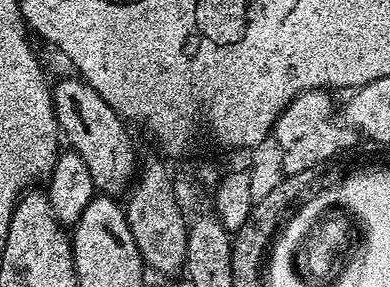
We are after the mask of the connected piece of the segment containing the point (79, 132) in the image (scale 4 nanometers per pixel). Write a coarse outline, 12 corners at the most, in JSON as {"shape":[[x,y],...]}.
{"shape":[[75,75],[54,82],[55,118],[96,190],[118,198],[137,176],[124,121]]}

